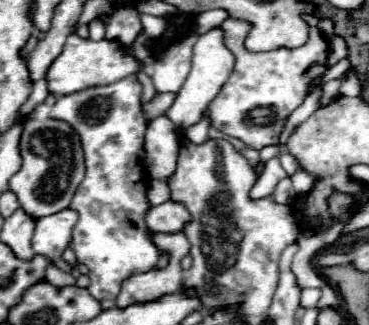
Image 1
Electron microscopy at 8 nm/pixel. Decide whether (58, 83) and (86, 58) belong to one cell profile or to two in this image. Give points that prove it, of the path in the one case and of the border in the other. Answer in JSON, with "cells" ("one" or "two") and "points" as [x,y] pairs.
{"cells":"one","points":[[78,72]]}

